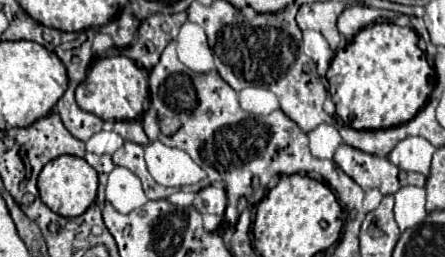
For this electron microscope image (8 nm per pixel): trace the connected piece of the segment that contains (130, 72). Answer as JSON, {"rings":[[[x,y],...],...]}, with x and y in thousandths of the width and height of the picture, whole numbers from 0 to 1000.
{"rings":[[[279,214],[216,230],[198,268],[193,307],[171,346],[175,416],[198,440],[211,440],[234,471],[306,463],[315,440],[324,440],[328,385],[333,385],[333,276],[310,261],[297,230]]]}

